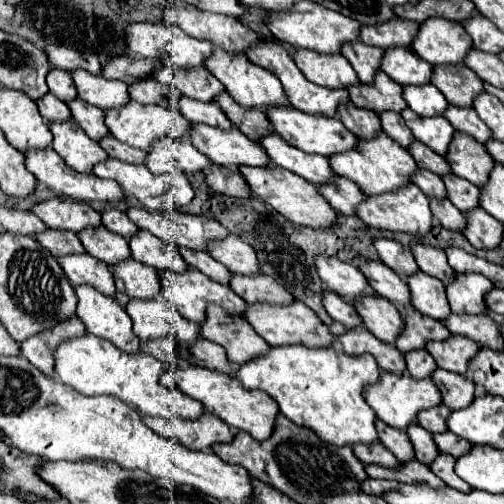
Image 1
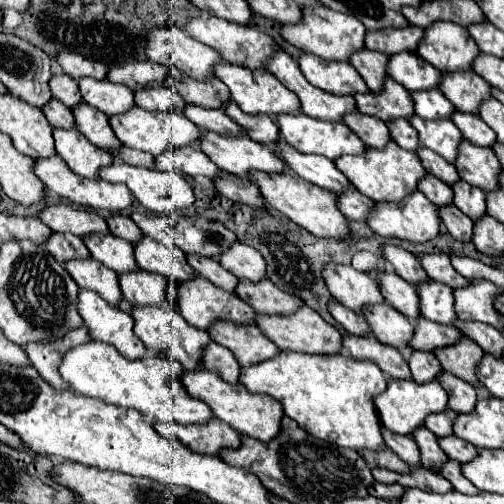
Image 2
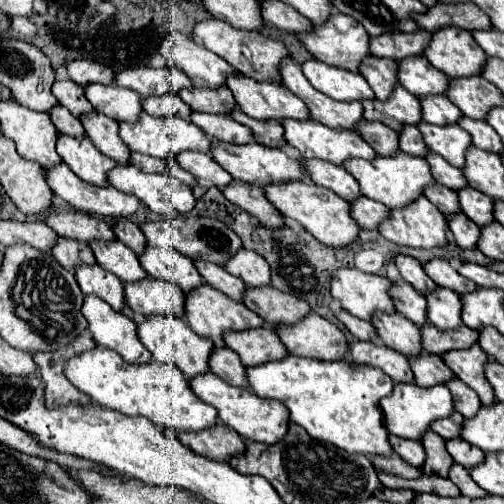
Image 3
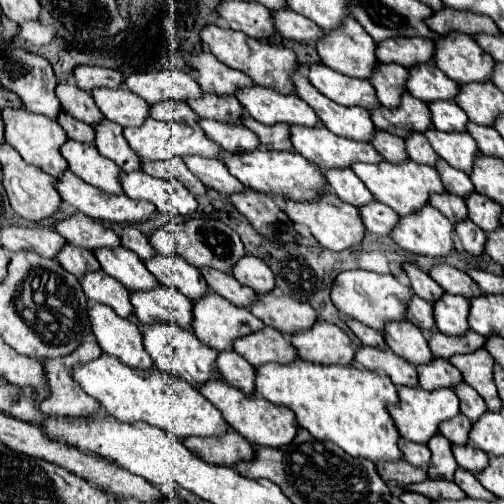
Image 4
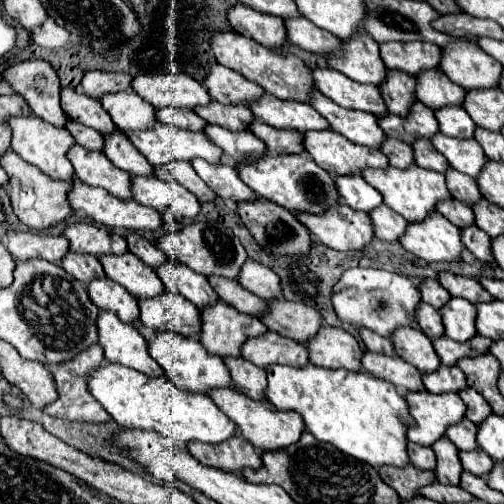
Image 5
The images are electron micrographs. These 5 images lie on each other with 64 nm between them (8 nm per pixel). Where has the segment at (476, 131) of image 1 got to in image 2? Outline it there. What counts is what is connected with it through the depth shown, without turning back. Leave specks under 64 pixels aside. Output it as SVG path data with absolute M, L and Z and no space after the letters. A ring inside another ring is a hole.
M454 112L452 122L460 128L460 132L464 132L466 140L470 140L472 144L486 146L486 148L496 144L496 132L480 116L472 116L472 114L464 114L464 112Z

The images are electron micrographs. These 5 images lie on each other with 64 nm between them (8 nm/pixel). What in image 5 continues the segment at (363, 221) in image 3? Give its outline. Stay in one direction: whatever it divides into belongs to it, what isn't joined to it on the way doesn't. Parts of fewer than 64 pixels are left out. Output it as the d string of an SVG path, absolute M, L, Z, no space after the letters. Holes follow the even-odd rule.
M388 206L376 208L376 212L370 212L370 218L376 228L376 238L386 242L398 242L408 226L408 222Z

